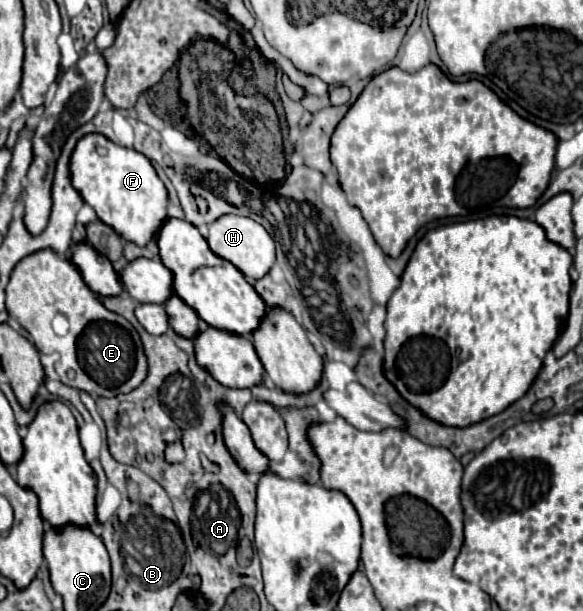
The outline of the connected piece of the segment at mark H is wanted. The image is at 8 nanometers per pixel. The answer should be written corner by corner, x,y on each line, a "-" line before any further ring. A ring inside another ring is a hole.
222,215
220,219
216,219
210,225
210,233
208,233
206,241
218,257
222,257
222,259
230,261
234,267
238,267
248,281
262,279
276,261
276,245
274,245
272,235
250,217

